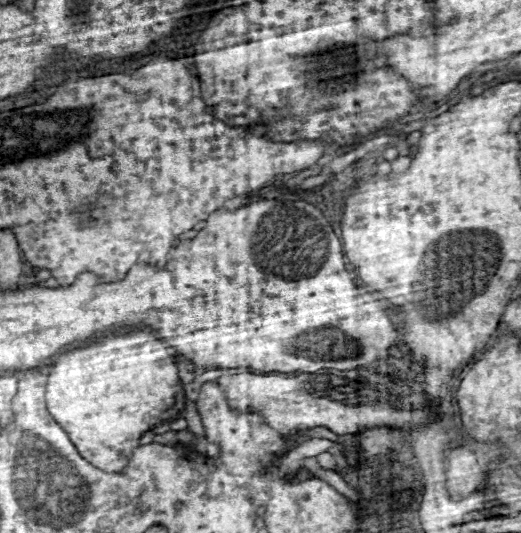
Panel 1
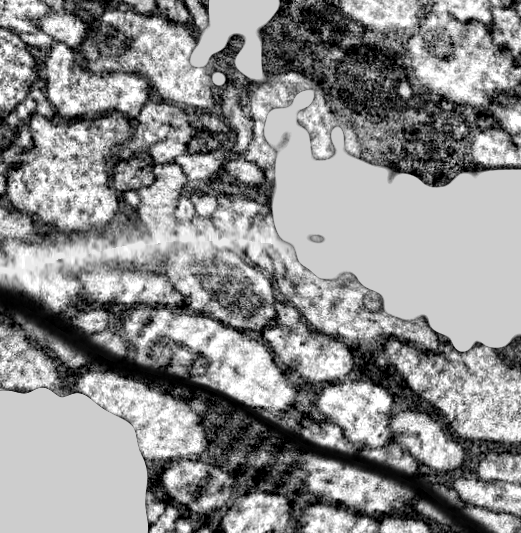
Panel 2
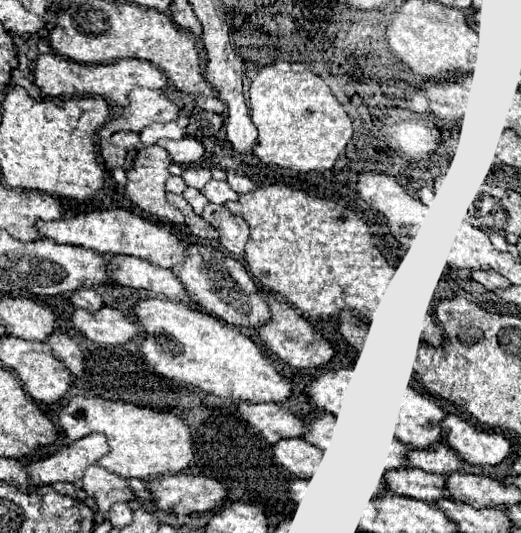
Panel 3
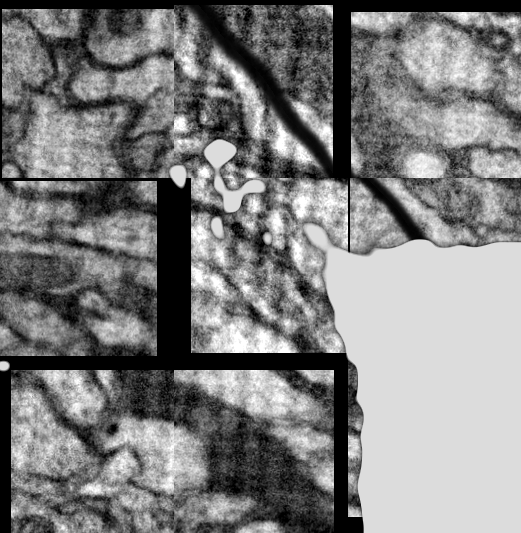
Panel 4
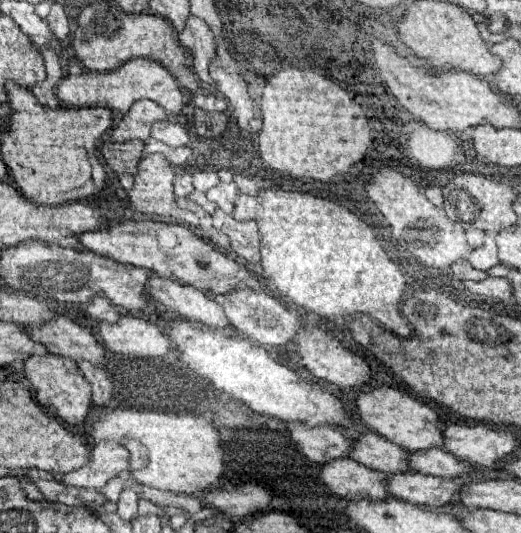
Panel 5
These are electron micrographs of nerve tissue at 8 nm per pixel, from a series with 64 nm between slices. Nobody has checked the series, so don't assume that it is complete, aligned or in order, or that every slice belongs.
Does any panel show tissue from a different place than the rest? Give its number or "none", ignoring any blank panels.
1

